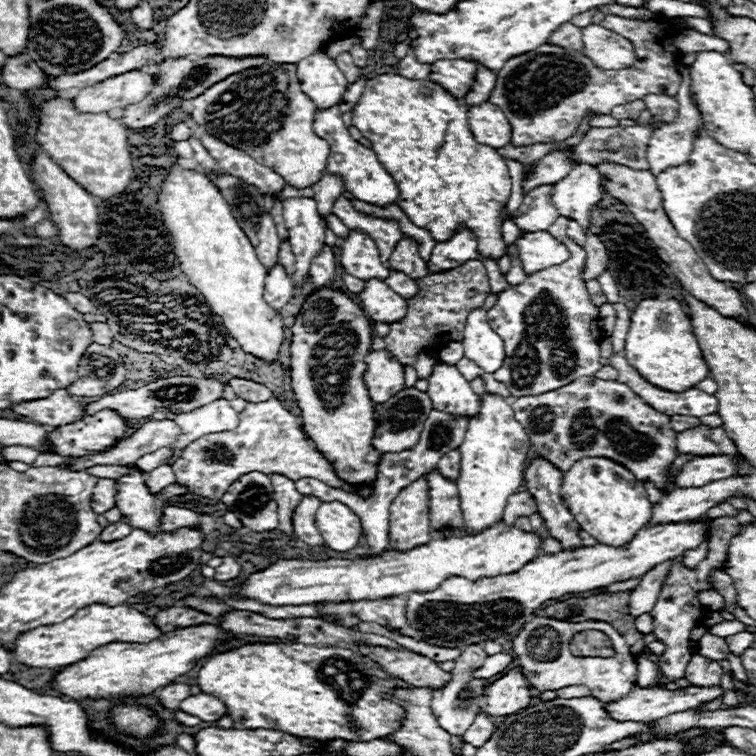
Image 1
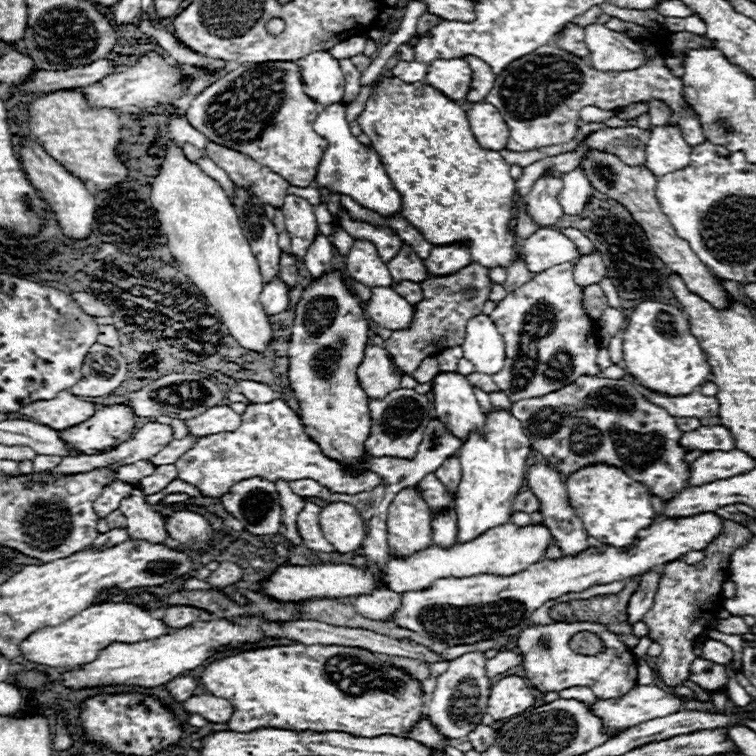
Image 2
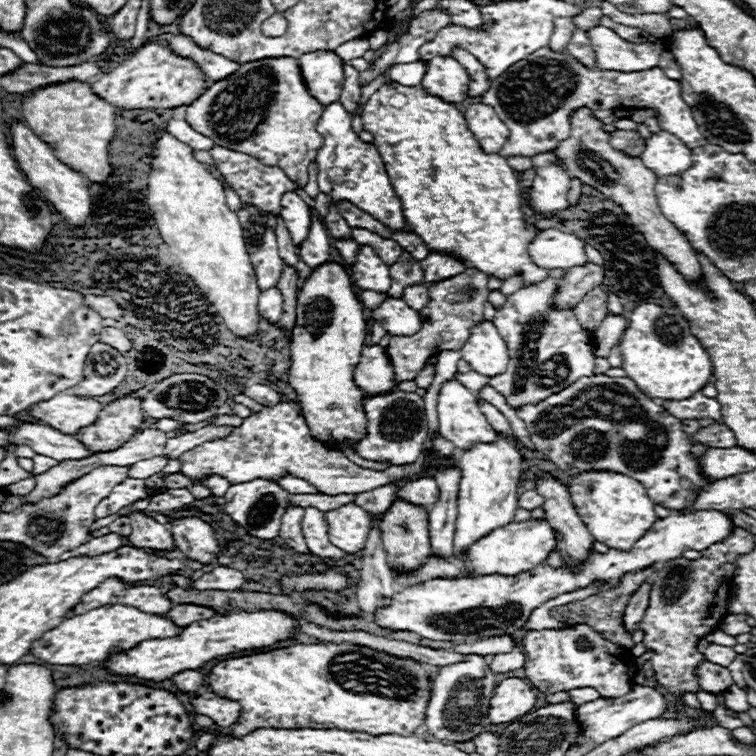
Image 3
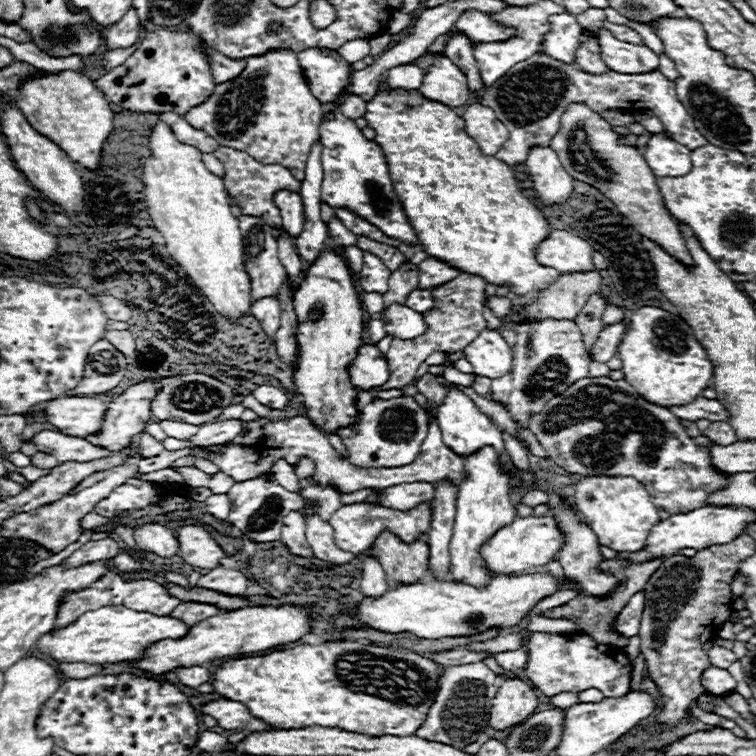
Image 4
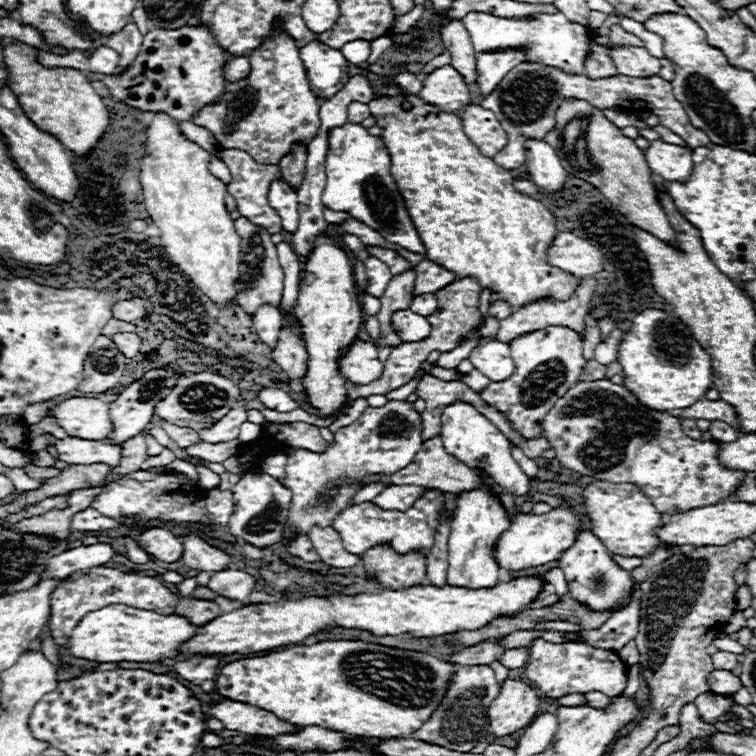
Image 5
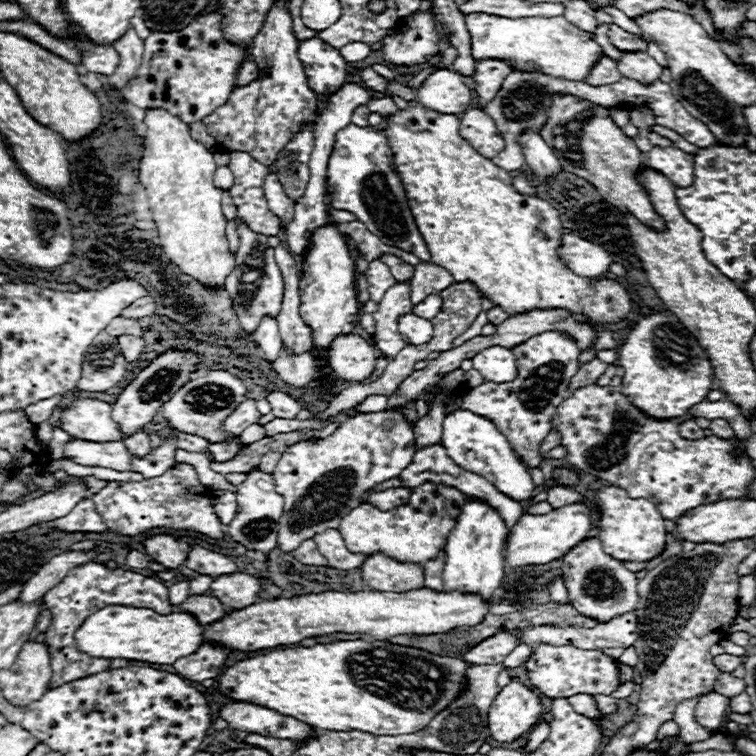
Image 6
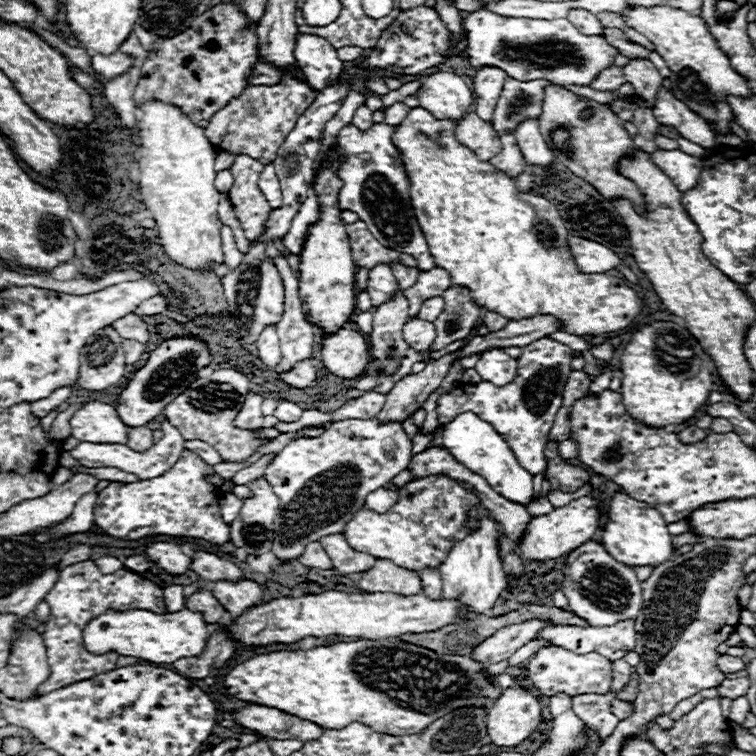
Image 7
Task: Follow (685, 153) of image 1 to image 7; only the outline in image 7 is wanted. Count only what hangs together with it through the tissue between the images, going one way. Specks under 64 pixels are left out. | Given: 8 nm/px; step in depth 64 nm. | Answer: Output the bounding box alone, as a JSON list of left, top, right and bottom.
[654,150,702,192]

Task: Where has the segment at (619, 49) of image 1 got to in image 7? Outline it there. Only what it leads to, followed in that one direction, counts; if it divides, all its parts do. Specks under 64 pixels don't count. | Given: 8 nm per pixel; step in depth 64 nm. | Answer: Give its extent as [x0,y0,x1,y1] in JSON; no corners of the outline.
[622,60,662,108]

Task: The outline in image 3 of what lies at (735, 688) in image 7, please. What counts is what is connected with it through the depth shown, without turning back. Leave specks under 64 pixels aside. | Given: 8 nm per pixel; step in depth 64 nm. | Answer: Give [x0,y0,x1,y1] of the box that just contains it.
[698,662,734,694]

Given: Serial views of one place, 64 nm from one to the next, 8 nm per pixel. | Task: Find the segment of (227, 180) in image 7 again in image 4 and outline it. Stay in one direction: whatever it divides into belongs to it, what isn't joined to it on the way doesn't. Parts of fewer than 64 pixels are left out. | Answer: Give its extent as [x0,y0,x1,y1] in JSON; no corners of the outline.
[204,154,224,176]

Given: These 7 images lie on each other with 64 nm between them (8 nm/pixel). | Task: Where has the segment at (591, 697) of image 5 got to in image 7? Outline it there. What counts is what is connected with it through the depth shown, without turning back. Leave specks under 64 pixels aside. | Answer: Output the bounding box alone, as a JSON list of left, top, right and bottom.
[612,698,634,720]

